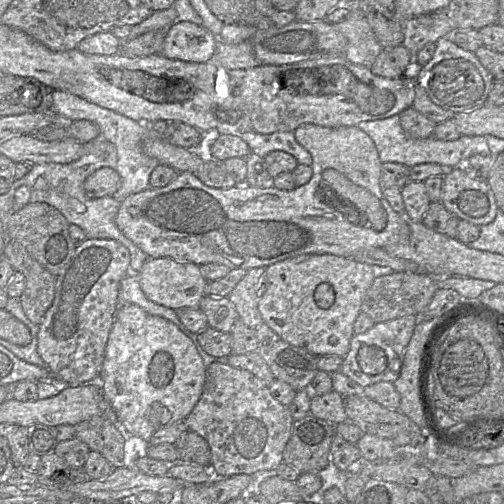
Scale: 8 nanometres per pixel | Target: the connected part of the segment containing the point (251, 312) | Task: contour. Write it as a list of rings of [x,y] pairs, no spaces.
[[[263,267],[247,270],[228,296],[238,319],[253,330],[264,323],[258,310],[258,301],[265,290],[264,271]]]

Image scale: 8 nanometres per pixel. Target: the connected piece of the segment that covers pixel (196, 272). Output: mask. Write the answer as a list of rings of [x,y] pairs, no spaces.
[[[148,258],[138,273],[138,278],[141,290],[147,299],[173,310],[197,308],[204,297],[207,283],[198,265],[170,258]]]

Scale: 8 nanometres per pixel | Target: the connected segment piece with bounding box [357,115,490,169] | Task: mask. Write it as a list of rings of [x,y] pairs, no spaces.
[[[399,115],[386,119],[360,122],[357,127],[373,140],[382,163],[399,163],[409,168],[419,164],[433,163],[441,165],[446,169],[452,169],[463,165],[474,155],[490,155],[490,150],[484,136],[461,135],[452,141],[441,141],[434,136],[421,139],[413,138],[403,130]]]

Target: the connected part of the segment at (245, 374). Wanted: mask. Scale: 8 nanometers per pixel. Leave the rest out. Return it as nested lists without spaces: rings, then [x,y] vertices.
[[[215,362],[206,367],[202,394],[183,421],[188,430],[207,441],[211,451],[209,469],[214,477],[275,472],[282,463],[294,419],[288,407],[273,398],[268,386],[252,373],[228,364]]]

